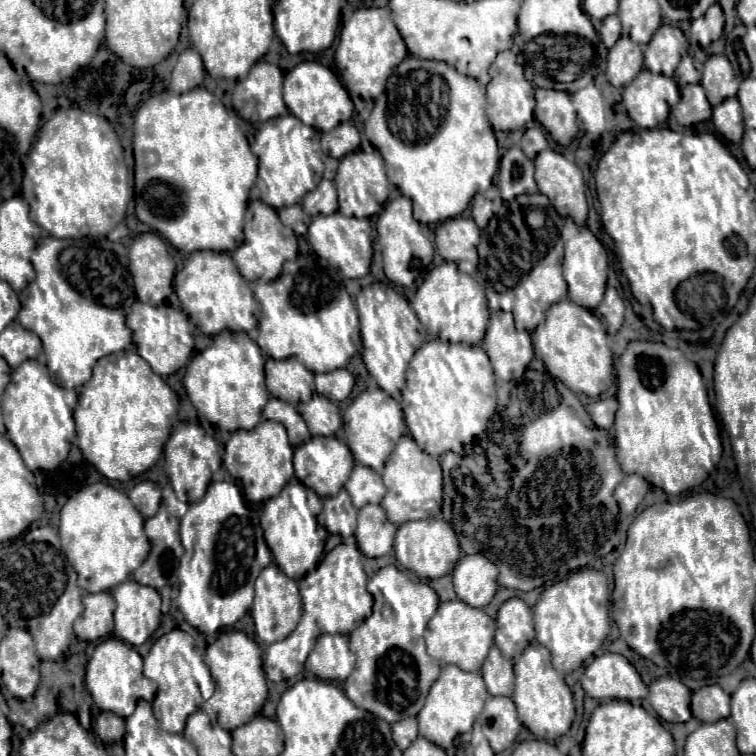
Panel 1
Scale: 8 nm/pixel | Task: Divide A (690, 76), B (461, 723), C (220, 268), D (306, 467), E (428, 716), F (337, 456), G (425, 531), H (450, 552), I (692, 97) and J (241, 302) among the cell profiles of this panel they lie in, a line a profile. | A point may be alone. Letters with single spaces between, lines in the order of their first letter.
A
B E
C J
D F
G H
I

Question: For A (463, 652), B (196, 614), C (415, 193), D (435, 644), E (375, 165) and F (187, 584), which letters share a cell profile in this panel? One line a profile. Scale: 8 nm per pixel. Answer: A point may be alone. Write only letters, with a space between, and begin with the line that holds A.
A D
B F
C
E

